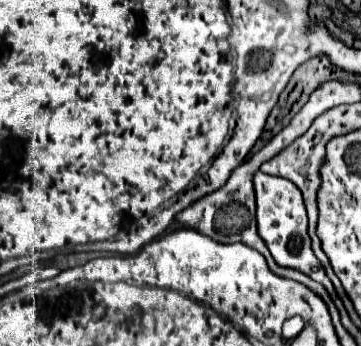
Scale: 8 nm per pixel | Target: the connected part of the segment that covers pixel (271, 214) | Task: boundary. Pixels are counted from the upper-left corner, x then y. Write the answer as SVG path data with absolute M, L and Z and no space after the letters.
M260 170L254 174L254 190L256 196L256 214L258 214L258 234L266 240L274 260L280 266L290 266L298 268L300 272L308 274L310 278L322 282L330 296L334 294L334 286L330 278L326 276L324 268L320 266L320 260L312 252L312 240L308 236L308 216L306 216L306 206L302 200L300 190L296 188L294 182L286 178L278 178L264 174Z

